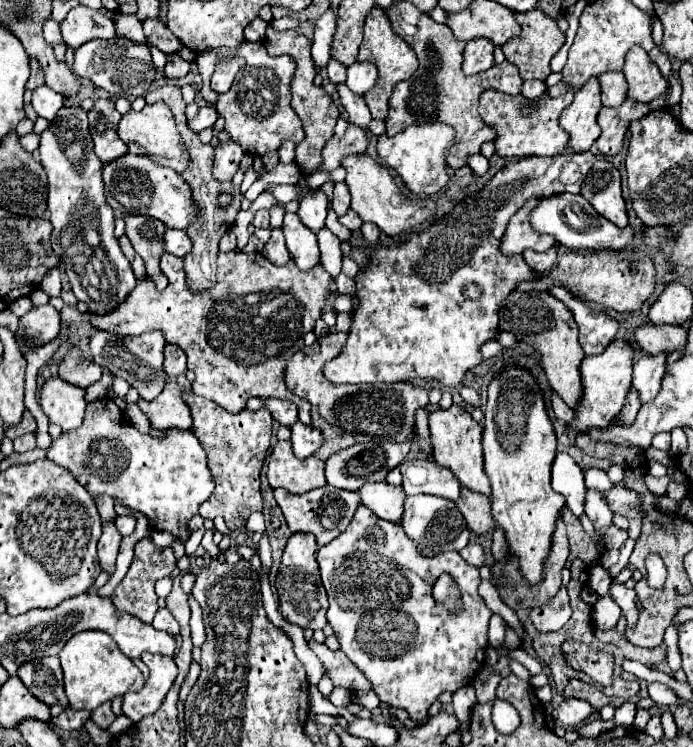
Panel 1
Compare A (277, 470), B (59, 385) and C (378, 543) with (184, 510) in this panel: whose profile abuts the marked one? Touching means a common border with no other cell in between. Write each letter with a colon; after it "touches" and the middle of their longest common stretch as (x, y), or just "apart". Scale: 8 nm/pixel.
A: apart
B: touches (81, 423)
C: apart

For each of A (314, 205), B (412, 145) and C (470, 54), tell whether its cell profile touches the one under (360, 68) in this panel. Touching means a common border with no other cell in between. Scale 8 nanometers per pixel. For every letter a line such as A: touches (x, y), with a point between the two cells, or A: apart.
A: apart
B: apart
C: apart

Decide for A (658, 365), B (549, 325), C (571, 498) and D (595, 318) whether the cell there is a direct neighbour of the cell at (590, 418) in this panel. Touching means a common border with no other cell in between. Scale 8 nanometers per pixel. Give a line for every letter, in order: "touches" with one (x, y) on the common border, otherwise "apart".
A: touches (631, 372)
B: touches (581, 382)
C: apart
D: touches (604, 349)

